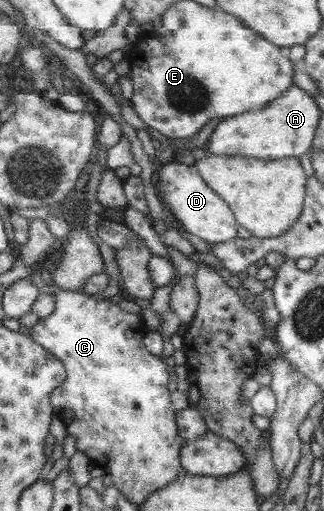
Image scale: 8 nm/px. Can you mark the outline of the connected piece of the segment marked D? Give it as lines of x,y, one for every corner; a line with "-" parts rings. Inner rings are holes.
174,162
159,171
159,189
163,191
161,203
173,211
183,227
210,244
224,244
235,240
240,229
235,210
207,180
198,164

